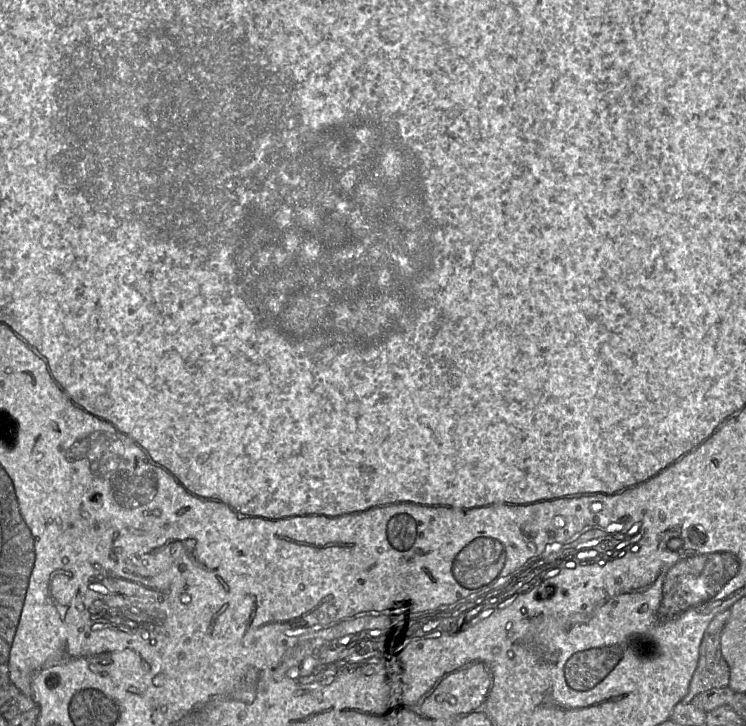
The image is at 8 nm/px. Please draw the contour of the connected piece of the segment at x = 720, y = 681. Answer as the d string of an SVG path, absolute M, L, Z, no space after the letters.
M730 609L717 614L704 632L698 665L689 690L680 702L691 703L692 699L702 692L729 685L730 670L721 652L721 634L730 614Z

